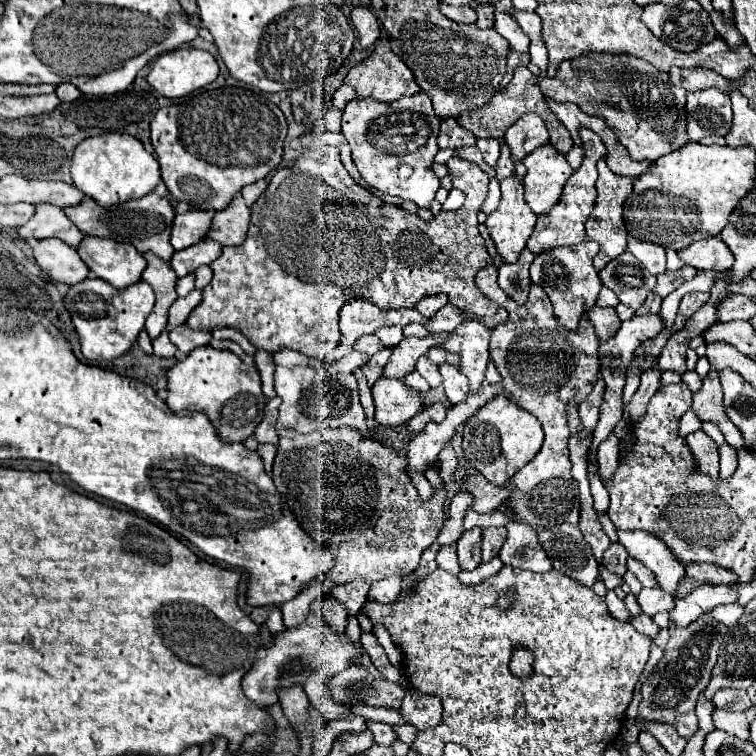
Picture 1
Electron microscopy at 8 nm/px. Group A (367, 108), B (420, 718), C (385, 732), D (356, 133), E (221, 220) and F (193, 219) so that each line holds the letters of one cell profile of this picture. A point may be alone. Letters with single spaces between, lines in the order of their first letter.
A D
B
C
E
F

